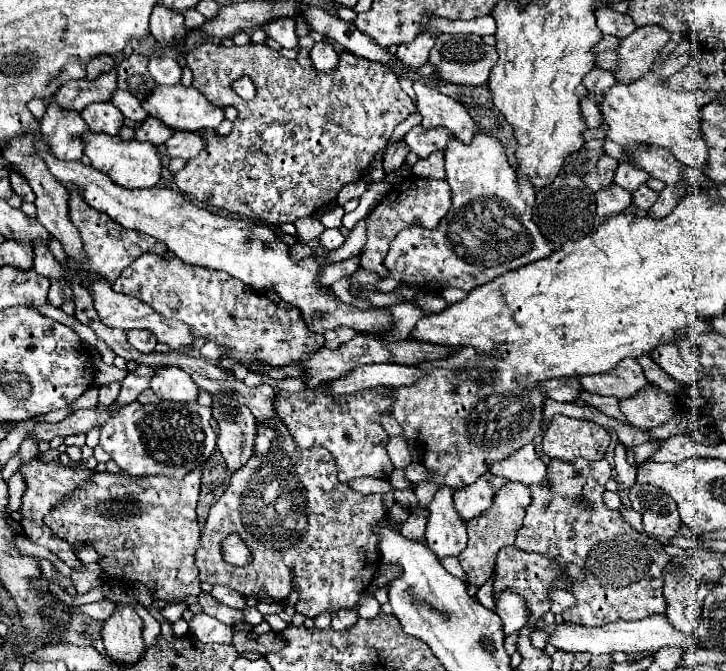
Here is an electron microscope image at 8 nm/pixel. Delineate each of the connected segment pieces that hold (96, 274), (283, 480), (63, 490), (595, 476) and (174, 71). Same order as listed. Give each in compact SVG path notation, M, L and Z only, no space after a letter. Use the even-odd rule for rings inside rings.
M74 188L70 192L68 198L68 212L70 212L70 220L76 224L82 244L84 244L84 254L86 258L82 262L76 262L74 258L68 258L62 262L62 268L70 274L76 274L82 286L90 286L92 282L96 282L98 278L104 278L106 282L114 284L116 278L120 276L120 272L130 266L140 254L150 252L150 254L160 254L164 256L168 252L168 248L162 242L156 242L152 236L140 234L136 230L128 230L120 224L116 224L112 218L108 218L106 214L100 214L98 210L92 210L92 206L88 206L84 202L84 192L80 188ZM84 266L84 268L82 268Z
M276 418L276 424L276 430L258 424L254 456L232 474L228 490L224 490L222 496L210 506L200 534L200 546L196 550L196 568L200 572L200 580L212 586L222 584L240 592L244 598L254 600L260 600L260 592L272 600L286 600L294 588L298 590L298 602L294 608L306 618L316 618L324 610L338 612L342 608L352 608L360 600L360 594L374 580L376 564L372 564L368 556L380 556L374 528L386 518L382 494L364 496L354 492L348 484L336 480L336 474L256 474L276 470L276 462L282 462L282 434L286 434L288 428L280 418ZM228 534L238 534L252 550L254 560L248 566L236 568L222 560L222 540Z
M34 458L30 464L22 466L20 472L26 476L26 482L28 482L28 488L26 488L26 492L24 492L22 506L20 506L20 514L22 514L20 526L24 528L26 538L30 538L32 542L48 548L52 554L56 554L56 556L58 556L62 562L66 562L70 568L82 566L82 562L76 560L76 554L72 552L72 546L70 546L66 540L56 538L56 536L52 534L52 530L48 530L48 526L42 522L42 518L44 518L44 514L48 514L48 510L50 510L52 506L56 506L58 502L62 502L64 496L68 496L74 488L84 486L84 482L88 482L88 478L92 476L92 472L90 472L90 470L72 470L72 468L68 468L68 466L58 464L58 460L52 462L52 464L42 464L42 462L38 462L36 458Z
M560 458L552 460L548 464L548 478L550 486L532 486L532 504L526 510L524 516L524 526L516 534L514 546L524 550L524 552L536 552L544 554L548 558L554 558L558 562L560 572L566 576L566 564L576 564L584 570L584 580L576 578L564 578L570 582L570 588L566 588L572 596L576 596L578 604L572 608L566 608L562 612L564 622L572 624L586 624L586 626L598 626L614 620L640 620L648 618L652 614L664 614L666 602L662 596L662 586L664 586L664 568L672 558L664 552L664 548L650 536L640 534L632 528L630 524L620 516L616 510L608 510L602 502L602 492L606 490L604 484L610 478L610 464L602 460L576 460L576 462L564 462ZM588 498L592 502L590 510L578 508L578 500Z
M168 56L150 58L148 72L158 84L164 84L164 86L176 86L180 84L180 78L182 78L182 68L174 58L168 58Z

